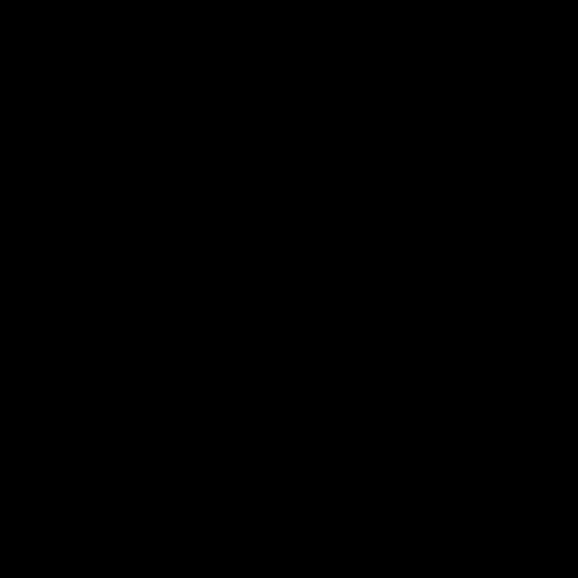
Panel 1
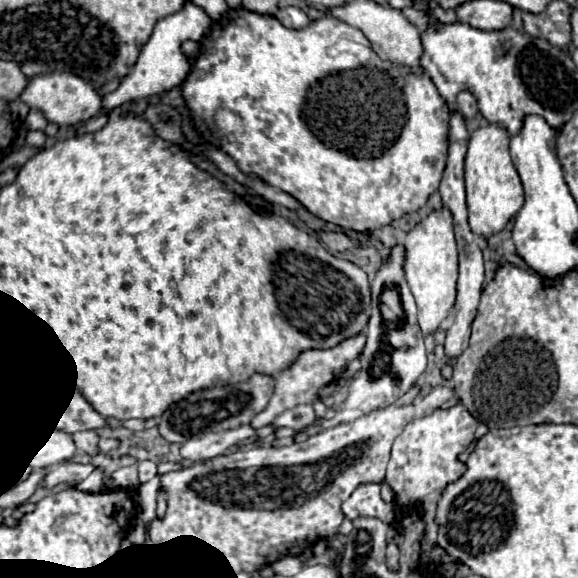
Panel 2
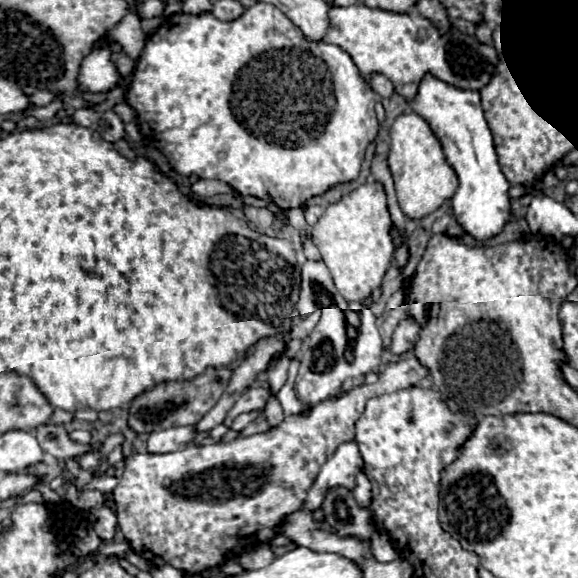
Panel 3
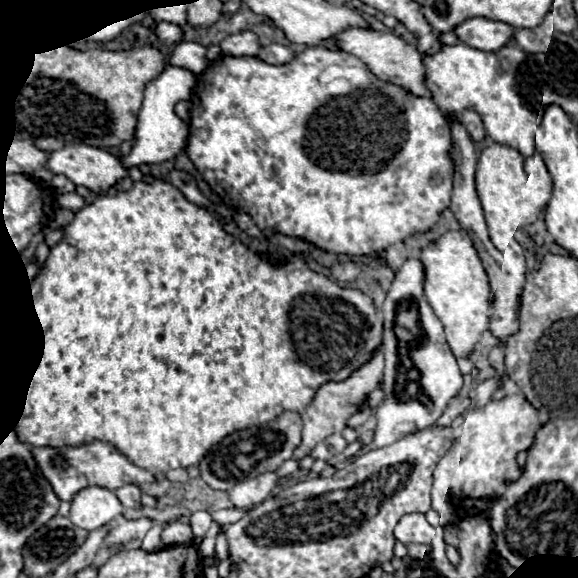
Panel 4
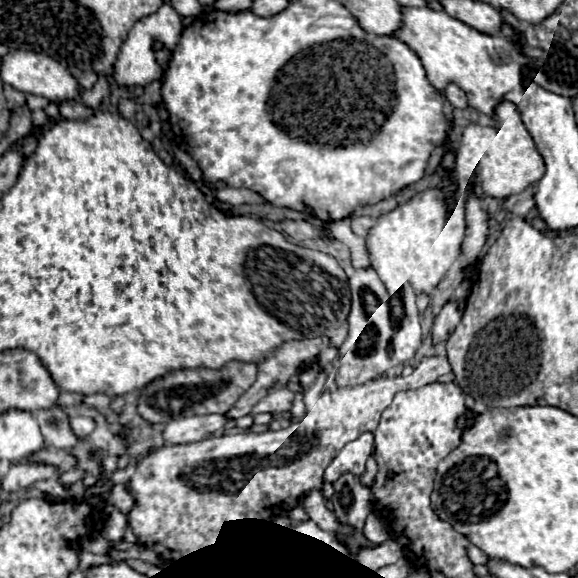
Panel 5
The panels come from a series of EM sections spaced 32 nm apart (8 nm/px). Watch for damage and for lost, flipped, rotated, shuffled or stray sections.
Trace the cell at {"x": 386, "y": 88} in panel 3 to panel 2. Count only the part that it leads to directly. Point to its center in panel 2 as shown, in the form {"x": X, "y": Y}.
{"x": 468, "y": 106}

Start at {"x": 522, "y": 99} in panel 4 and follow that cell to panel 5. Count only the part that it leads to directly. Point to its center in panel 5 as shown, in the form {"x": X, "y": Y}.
{"x": 489, "y": 68}

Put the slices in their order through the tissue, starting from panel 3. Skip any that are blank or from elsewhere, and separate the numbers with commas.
3, 5, 2, 4

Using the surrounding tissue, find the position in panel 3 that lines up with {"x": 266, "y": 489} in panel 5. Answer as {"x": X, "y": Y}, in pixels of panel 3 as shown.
{"x": 235, "y": 524}

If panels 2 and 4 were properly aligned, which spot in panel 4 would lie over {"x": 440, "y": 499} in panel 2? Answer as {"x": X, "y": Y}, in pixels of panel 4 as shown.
{"x": 500, "y": 505}

